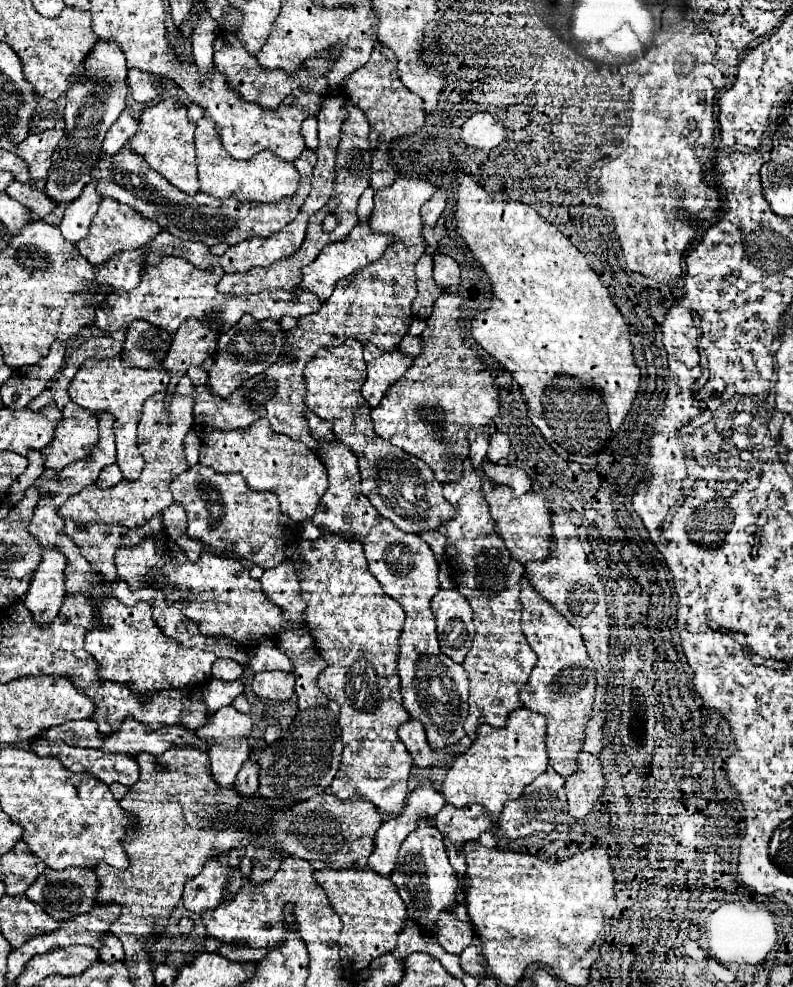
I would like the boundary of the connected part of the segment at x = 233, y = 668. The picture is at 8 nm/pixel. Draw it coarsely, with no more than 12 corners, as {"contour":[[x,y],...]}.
{"contour":[[216,660],[212,678],[238,680],[244,672],[236,660]]}

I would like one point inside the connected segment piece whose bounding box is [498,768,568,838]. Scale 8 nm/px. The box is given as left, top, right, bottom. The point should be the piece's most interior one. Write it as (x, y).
(546, 794)

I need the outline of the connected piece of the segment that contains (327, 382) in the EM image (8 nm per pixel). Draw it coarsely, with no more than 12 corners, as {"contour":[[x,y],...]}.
{"contour":[[362,344],[318,350],[306,406],[356,456],[362,494],[404,532],[454,516],[416,456],[378,438]]}

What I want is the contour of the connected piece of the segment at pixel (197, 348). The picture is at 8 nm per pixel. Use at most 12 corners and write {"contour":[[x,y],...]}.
{"contour":[[196,318],[174,334],[162,364],[172,376],[166,402],[190,366],[216,348],[218,328]]}

